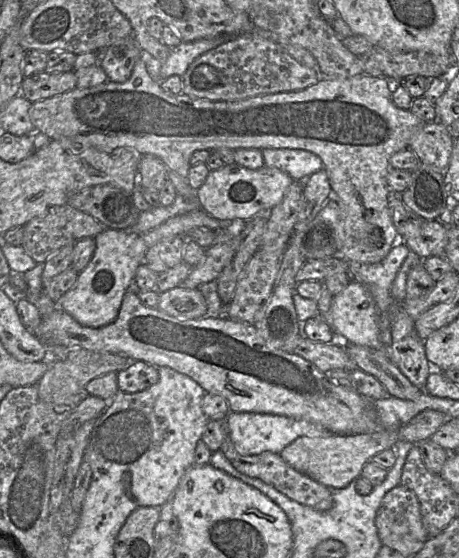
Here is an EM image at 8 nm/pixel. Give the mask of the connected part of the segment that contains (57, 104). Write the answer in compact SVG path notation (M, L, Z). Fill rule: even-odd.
M140 57L132 70L132 73L127 81L105 83L80 89L73 88L70 91L55 95L51 98L40 100L32 103L30 108L30 120L35 128L35 132L44 133L49 139L69 138L73 142L79 143L82 146L94 147L102 151L112 151L117 148L127 148L139 152L143 155L153 155L160 158L167 170L173 170L175 174L188 178L189 169L191 167L191 155L198 150L215 150L218 148L229 148L236 150L239 148L245 149L265 149L265 148L294 148L303 149L318 155L323 163L323 169L326 171L329 182L332 187L333 198L337 201L340 208L339 222L337 224L336 244L338 252L348 262L358 262L373 264L381 262L392 247L398 242L398 233L393 224L389 209L389 196L392 193L388 184L388 172L391 168L390 157L403 149L409 147L412 137L424 125L424 121L415 116L410 110L398 108L392 100L393 84L390 80L384 77L374 77L366 74L360 74L349 78L328 78L322 76L319 81L303 90L280 92L275 94L258 95L251 98L234 100L234 101L211 101L205 98L195 98L189 95L180 93L172 94L165 92L161 88L160 81L156 81L148 74L146 65Z

